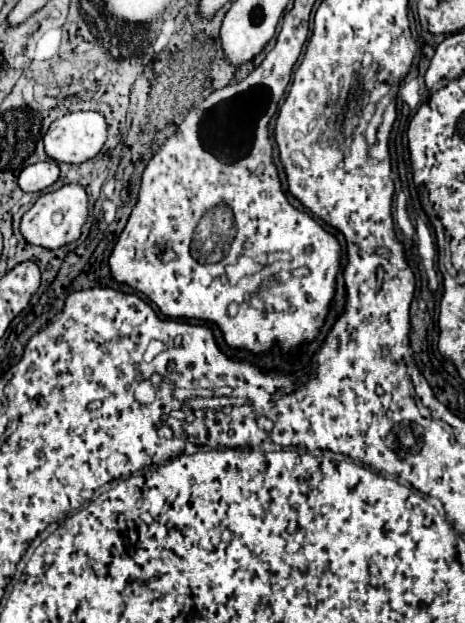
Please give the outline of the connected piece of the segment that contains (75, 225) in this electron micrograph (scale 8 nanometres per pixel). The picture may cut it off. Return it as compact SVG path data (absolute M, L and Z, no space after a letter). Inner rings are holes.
M66 184L54 192L44 192L36 200L36 204L22 216L20 232L26 242L34 246L42 246L48 250L62 248L80 238L80 230L88 218L88 196L86 190L78 184Z

